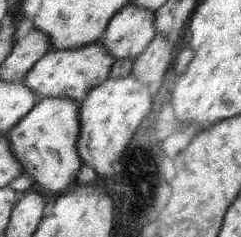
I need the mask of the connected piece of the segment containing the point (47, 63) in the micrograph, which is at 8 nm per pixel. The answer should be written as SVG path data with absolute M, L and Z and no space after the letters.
M102 41L86 44L77 50L51 50L39 59L25 75L25 86L29 87L35 95L41 97L65 97L81 102L89 92L107 80L115 60Z

